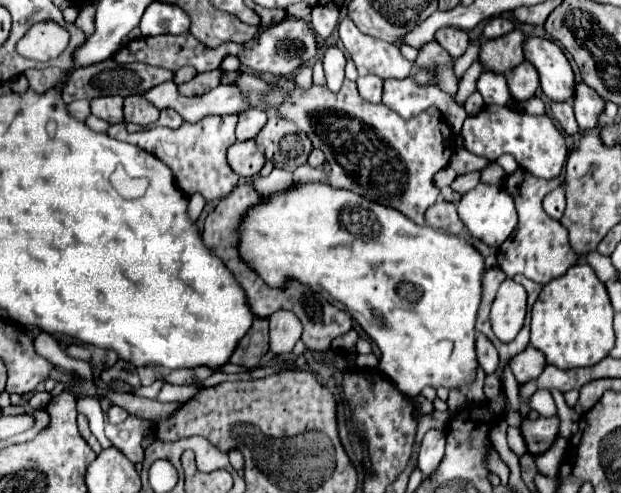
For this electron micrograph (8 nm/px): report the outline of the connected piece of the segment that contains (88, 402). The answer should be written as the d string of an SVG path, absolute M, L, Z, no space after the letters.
M90 397L79 398L76 408L78 413L82 413L87 417L90 430L98 439L102 448L107 449L112 447L112 443L107 439L104 433L106 419L100 401Z

